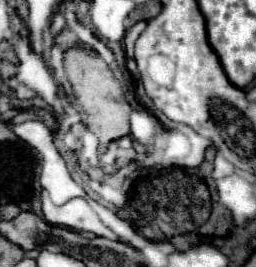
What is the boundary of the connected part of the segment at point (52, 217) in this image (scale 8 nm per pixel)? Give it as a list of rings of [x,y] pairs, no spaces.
[[[42,192],[42,212],[44,212],[44,218],[56,226],[84,230],[84,232],[92,232],[96,236],[118,240],[114,236],[114,232],[98,218],[98,214],[92,210],[88,200],[84,200],[84,198],[74,198],[62,206],[56,206],[50,200],[50,196],[46,192]]]

